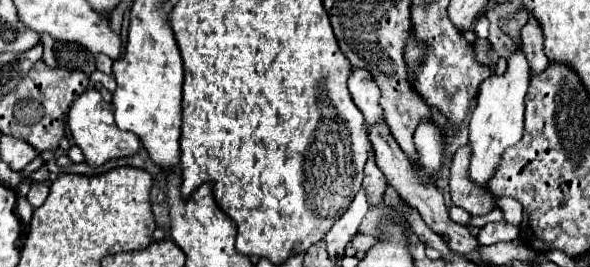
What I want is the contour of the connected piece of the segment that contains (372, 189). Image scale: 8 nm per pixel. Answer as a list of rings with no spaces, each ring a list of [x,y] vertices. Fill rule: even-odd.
[[[369,150],[367,166],[363,170],[363,174],[365,174],[365,178],[363,178],[363,190],[367,194],[367,200],[373,202],[373,204],[377,204],[377,202],[381,202],[381,196],[385,192],[385,182],[387,180],[383,178],[383,172],[375,166],[375,158],[373,156],[375,156],[375,152]]]

